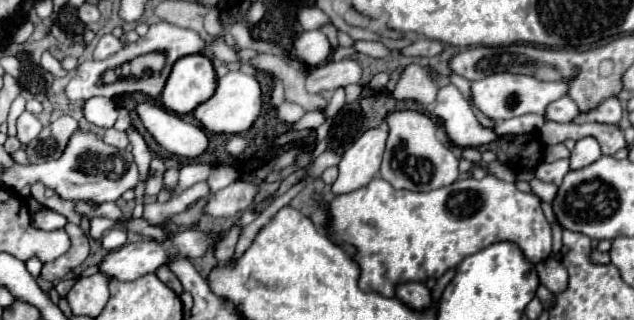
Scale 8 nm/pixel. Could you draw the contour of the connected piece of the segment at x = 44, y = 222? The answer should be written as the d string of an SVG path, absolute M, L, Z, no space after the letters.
M44 211L44 213L38 213L38 215L32 215L32 225L38 227L38 229L58 229L58 227L64 227L64 219L58 219L62 215L58 215L56 211Z

